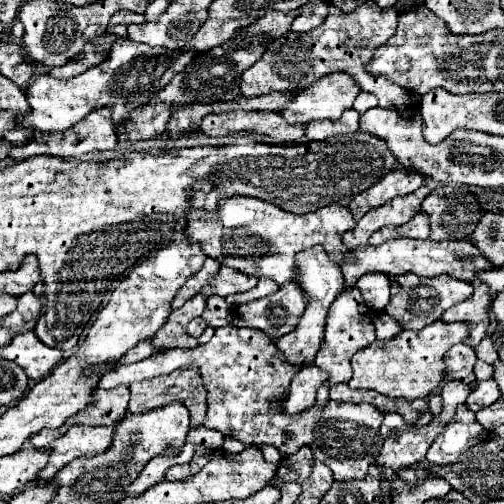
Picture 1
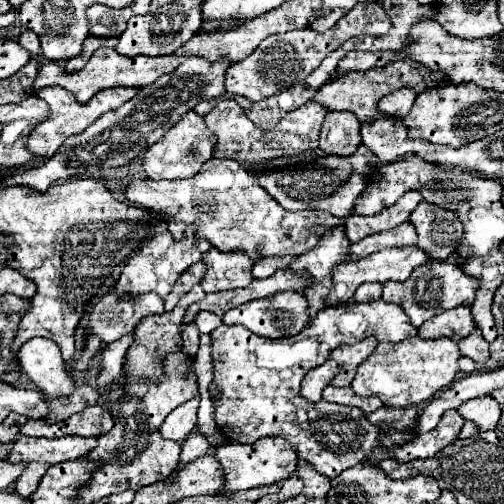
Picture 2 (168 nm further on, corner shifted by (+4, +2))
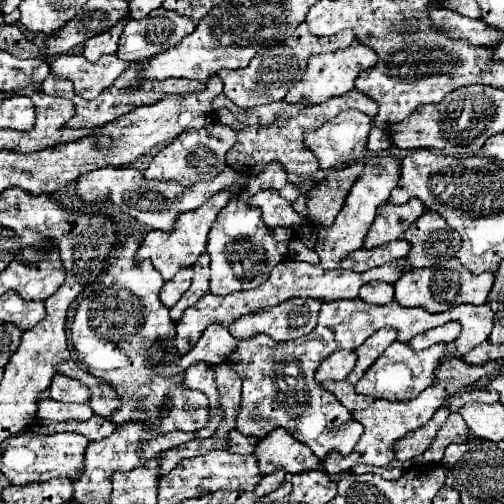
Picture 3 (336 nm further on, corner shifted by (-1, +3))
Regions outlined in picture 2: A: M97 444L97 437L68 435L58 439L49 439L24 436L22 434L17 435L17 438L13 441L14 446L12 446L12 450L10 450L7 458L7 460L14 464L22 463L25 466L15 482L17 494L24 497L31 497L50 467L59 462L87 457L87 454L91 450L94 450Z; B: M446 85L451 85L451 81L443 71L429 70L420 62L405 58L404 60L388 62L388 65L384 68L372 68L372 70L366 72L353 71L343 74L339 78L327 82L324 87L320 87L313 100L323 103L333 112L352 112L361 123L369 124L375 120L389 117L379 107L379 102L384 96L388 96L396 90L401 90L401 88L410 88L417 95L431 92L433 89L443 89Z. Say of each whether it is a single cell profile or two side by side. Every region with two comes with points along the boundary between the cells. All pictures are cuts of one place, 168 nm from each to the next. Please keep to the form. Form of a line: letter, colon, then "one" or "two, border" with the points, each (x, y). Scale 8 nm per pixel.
A: one
B: one

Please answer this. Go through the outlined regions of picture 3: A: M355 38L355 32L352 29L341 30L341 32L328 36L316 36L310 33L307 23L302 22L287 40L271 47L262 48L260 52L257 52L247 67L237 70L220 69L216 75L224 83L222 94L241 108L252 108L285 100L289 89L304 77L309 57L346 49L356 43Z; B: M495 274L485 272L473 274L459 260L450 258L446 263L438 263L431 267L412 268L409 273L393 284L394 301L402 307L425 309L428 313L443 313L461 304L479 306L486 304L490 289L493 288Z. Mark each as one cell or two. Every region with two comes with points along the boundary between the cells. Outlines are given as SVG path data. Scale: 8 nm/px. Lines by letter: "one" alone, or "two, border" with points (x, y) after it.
A: one
B: one

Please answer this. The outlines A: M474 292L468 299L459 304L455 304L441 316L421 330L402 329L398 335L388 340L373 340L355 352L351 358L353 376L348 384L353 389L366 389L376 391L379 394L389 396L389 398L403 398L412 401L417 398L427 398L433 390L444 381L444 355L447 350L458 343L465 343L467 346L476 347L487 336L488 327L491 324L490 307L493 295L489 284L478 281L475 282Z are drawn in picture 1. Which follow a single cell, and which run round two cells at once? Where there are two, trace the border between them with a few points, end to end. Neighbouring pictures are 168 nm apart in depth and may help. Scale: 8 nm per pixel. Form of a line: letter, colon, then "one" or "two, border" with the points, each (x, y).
A: two, border (441, 319), (445, 321), (465, 321), (469, 325), (468, 337), (465, 342)

